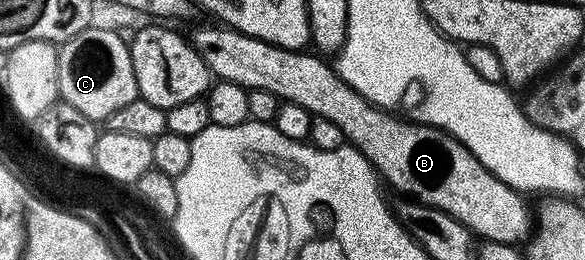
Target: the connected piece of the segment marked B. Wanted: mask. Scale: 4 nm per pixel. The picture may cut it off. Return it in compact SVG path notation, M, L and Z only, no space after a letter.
M224 24L212 25L195 27L193 34L191 33L191 41L195 52L199 52L203 64L207 64L209 73L214 79L239 84L247 91L271 92L281 102L294 102L302 108L307 108L307 112L314 118L333 121L343 131L346 143L360 151L376 167L380 177L388 185L390 182L399 193L405 194L401 196L408 196L420 205L447 212L447 216L459 220L459 224L463 224L478 239L486 242L521 244L521 241L524 243L530 237L535 226L535 218L531 213L531 206L529 210L528 204L524 202L526 199L518 191L503 184L503 180L499 180L487 168L483 168L483 164L479 164L476 156L463 143L455 140L455 136L440 130L437 126L410 122L409 119L380 106L373 106L363 96L359 96L359 92L351 88L351 84L344 82L336 69L330 63L329 66L325 63L328 61L324 57L316 53L313 55L305 50L279 48L275 44L267 44L258 38L240 34L238 30L231 30Z

